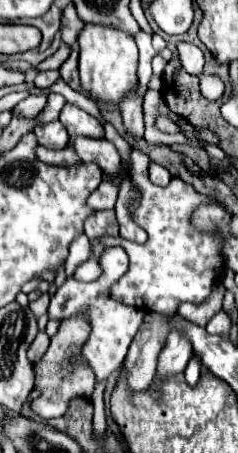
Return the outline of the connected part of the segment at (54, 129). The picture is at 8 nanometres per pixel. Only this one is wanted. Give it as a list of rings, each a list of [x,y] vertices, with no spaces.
[[[60,121],[34,127],[34,133],[38,137],[38,145],[46,149],[64,149],[68,145],[68,133]]]

